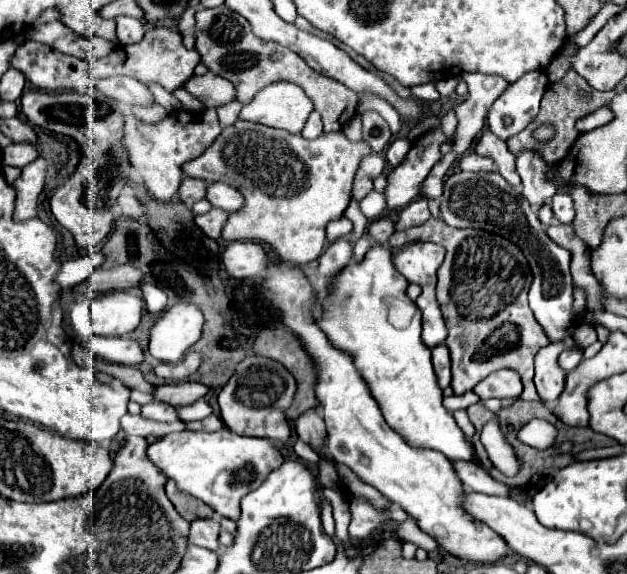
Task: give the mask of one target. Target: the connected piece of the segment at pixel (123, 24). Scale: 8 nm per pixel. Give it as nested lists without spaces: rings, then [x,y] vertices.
[[[116,17],[116,25],[118,25],[118,43],[120,45],[132,45],[144,39],[146,29],[134,17]]]

